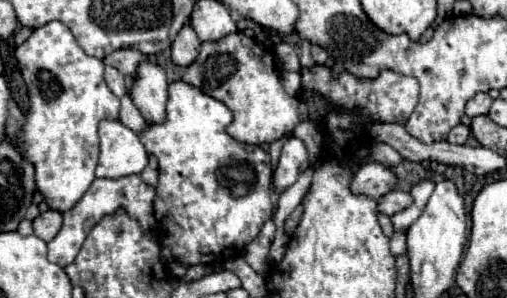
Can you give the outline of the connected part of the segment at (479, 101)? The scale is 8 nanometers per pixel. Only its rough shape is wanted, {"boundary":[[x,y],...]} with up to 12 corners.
{"boundary":[[479,92],[465,106],[467,116],[487,114],[491,108],[489,94]]}

